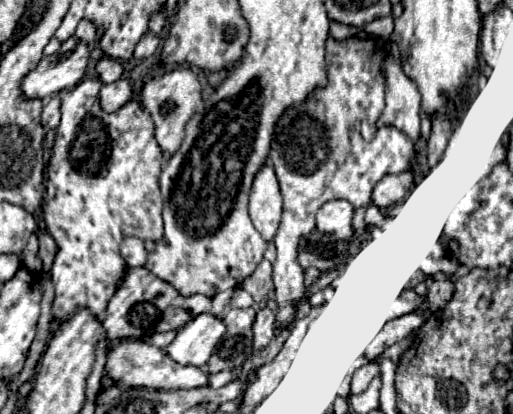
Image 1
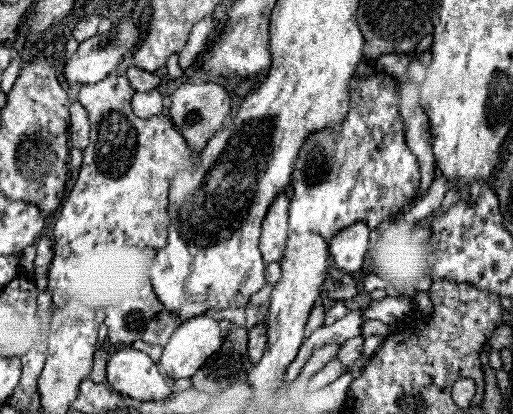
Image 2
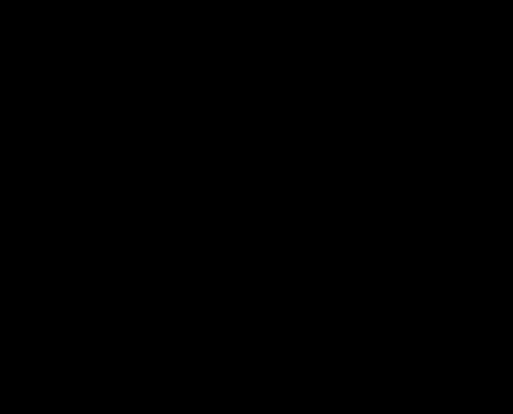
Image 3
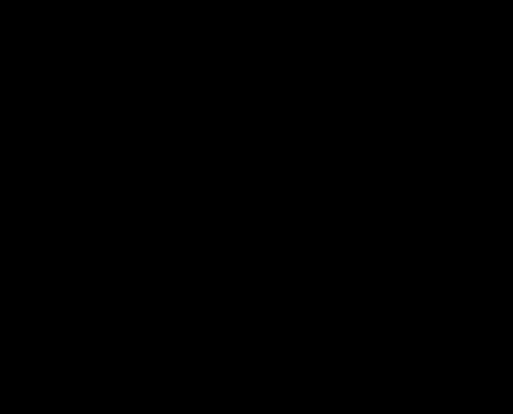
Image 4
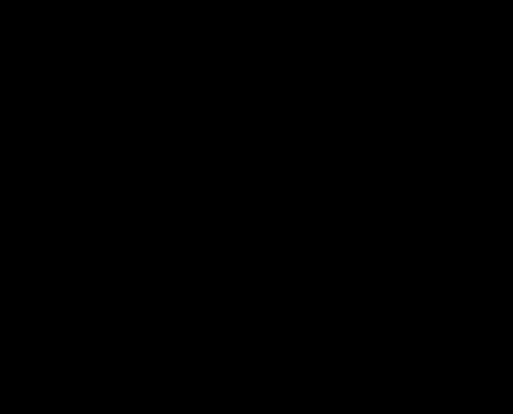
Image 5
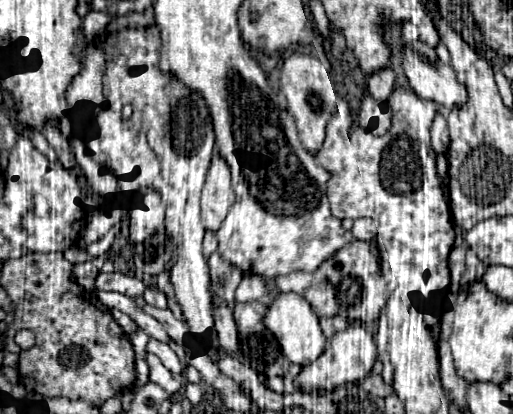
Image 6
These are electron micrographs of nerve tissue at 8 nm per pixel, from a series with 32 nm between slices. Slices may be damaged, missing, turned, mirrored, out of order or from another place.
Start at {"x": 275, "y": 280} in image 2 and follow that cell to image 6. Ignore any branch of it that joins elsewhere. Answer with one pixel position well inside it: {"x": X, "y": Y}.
{"x": 209, "y": 246}

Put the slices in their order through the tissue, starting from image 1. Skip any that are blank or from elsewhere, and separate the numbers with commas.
1, 6, 2

